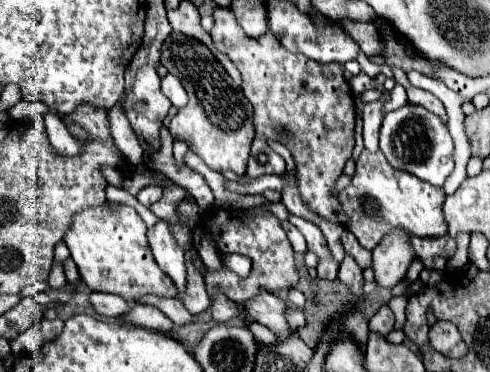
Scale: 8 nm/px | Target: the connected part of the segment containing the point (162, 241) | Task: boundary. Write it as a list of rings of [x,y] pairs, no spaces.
[[[159,221],[155,229],[149,233],[149,247],[155,255],[157,265],[173,279],[179,297],[185,297],[187,291],[187,267],[185,267],[185,257],[183,251],[179,249],[177,241],[169,237],[169,229],[165,221]]]

